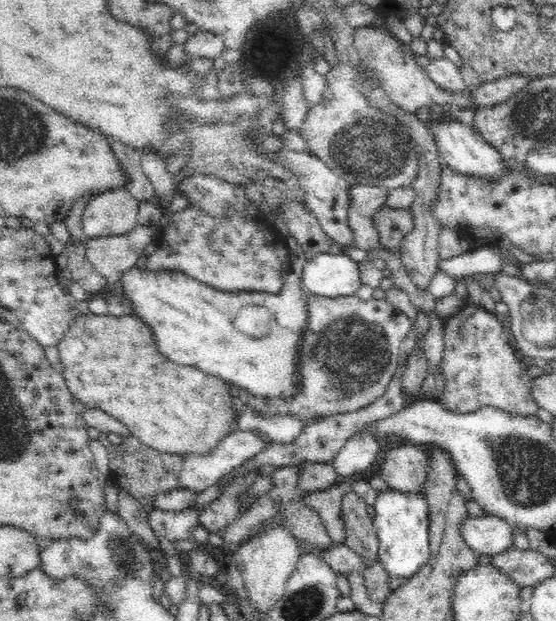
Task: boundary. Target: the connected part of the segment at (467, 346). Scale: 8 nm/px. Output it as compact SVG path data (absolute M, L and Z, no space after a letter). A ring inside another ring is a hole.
M471 299L451 319L446 320L445 348L440 366L440 372L445 378L446 385L443 387L443 395L441 395L443 400L439 402L447 411L463 415L480 410L482 407L494 407L515 415L536 415L536 411L540 407L535 403L533 392L529 391L531 375L527 374L528 367L523 361L517 361L517 357L513 355L515 349L510 347L505 337L501 337L503 331L505 329L501 325L501 321L493 313L487 313L481 307L475 307L471 303Z

